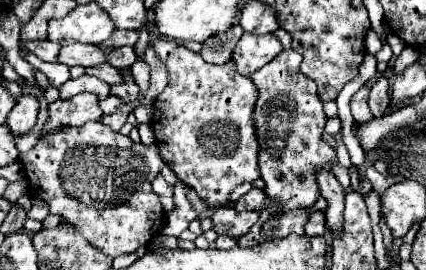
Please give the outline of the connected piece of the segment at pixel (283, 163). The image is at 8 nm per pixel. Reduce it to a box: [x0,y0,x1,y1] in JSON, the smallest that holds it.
[251,49,337,211]

